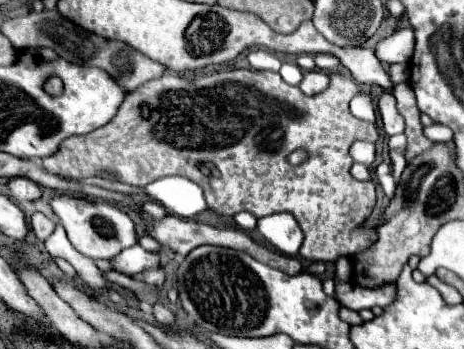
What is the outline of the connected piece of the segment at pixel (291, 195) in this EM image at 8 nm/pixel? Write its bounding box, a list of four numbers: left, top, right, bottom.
[43,69,379,263]

